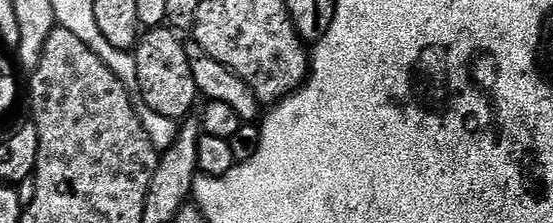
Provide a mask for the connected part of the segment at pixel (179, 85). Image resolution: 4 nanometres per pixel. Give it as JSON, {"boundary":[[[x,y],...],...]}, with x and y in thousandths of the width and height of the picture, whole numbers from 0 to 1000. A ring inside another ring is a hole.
{"boundary":[[[288,121],[259,143],[241,224],[250,341],[248,413],[257,413],[257,471],[293,525],[336,534],[345,520],[344,484],[362,422],[347,354],[340,238],[335,238],[324,152],[306,121]]]}

